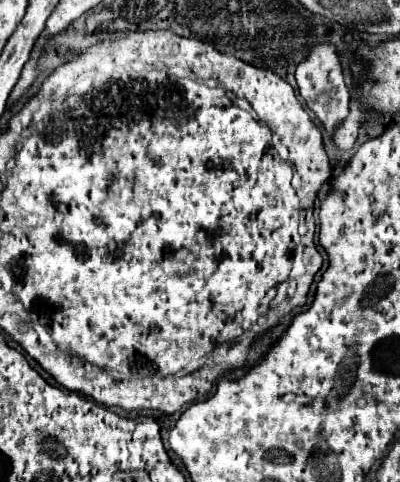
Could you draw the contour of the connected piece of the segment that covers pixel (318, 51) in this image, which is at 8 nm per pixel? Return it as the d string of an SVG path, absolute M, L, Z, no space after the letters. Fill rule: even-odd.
M328 40L318 42L310 50L310 54L296 66L296 82L298 82L298 90L300 90L300 96L304 98L306 106L318 116L318 120L324 124L324 128L332 134L334 126L338 122L342 122L350 112L348 110L350 92L344 82L342 60L340 60L336 46L332 46L332 42L328 42Z

